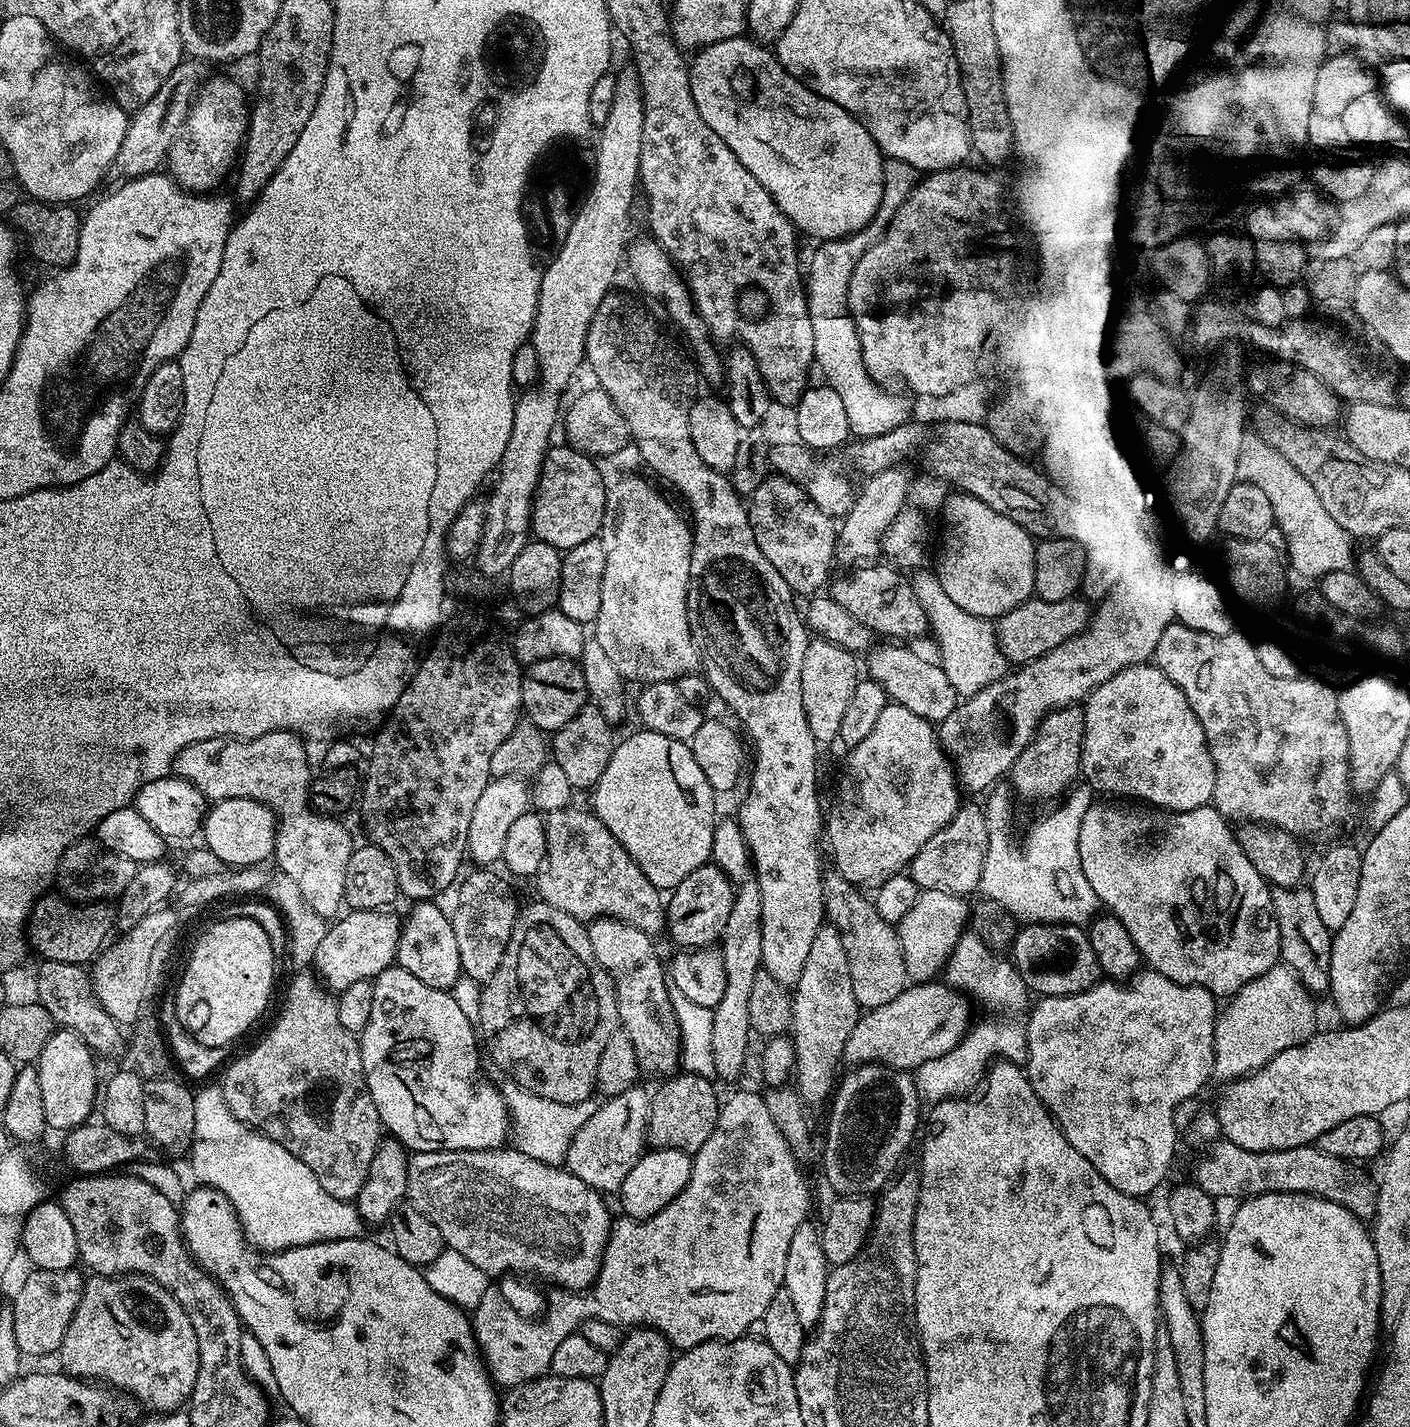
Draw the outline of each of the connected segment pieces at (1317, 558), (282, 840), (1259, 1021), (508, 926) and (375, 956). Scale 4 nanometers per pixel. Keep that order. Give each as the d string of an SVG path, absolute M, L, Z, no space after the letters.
M1255 434L1245 435L1239 444L1237 481L1245 480L1266 494L1270 507L1274 509L1275 527L1280 528L1284 535L1284 544L1288 547L1288 556L1292 559L1292 568L1300 576L1313 576L1319 578L1330 574L1334 570L1349 570L1354 564L1354 551L1352 544L1354 538L1326 511L1322 506L1318 493L1302 474L1274 446Z
M267 732L253 740L237 740L226 736L194 742L176 756L175 775L190 782L204 795L205 801L215 802L230 798L250 798L272 809L278 817L274 861L281 873L293 880L310 910L323 918L332 918L341 911L346 886L346 866L354 847L352 836L335 816L324 816L312 806L314 771L308 765L305 741L295 732Z
M1277 962L1266 974L1262 974L1257 980L1251 980L1241 992L1236 993L1223 1005L1222 1011L1216 1018L1216 1033L1214 1034L1214 1054L1216 1061L1212 1067L1217 1077L1221 1076L1224 1082L1239 1080L1241 1076L1255 1072L1270 1058L1277 1056L1287 1048L1297 1048L1304 1043L1309 1036L1317 1031L1316 1008L1312 1005L1313 993L1304 987L1303 982L1296 977L1291 968L1283 962Z
M472 870L468 877L463 877L457 894L456 909L450 912L454 926L454 938L458 941L458 958L460 971L477 984L483 986L490 978L494 978L494 970L502 962L502 954L506 954L506 946L510 942L510 934L514 930L518 903L509 881L503 875L495 876L492 870Z
M352 910L347 913L349 916L341 915L335 921L337 924L332 924L327 929L325 937L318 945L314 968L321 981L333 993L339 994L346 990L346 986L354 986L354 982L373 981L378 974L396 964L402 920L401 917L391 916L390 913L388 910L374 912Z

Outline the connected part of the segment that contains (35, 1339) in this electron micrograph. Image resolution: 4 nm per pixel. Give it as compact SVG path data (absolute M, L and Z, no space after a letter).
M75 1267L66 1270L29 1271L29 1276L20 1284L16 1297L10 1301L14 1316L14 1335L18 1350L25 1357L48 1356L59 1353L66 1330L76 1313L76 1307L84 1297L85 1277L76 1273Z

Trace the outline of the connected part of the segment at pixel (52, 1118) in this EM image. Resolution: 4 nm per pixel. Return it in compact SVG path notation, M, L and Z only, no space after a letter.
M60 1028L53 1032L50 1042L46 1042L46 1046L42 1050L36 1073L38 1074L38 1082L42 1086L42 1103L46 1109L46 1122L49 1129L54 1133L67 1134L80 1124L89 1123L92 1107L98 1104L98 1084L96 1088L96 1063L97 1057L88 1049L86 1042L82 1042L82 1038L78 1038L76 1032L72 1032L69 1028Z

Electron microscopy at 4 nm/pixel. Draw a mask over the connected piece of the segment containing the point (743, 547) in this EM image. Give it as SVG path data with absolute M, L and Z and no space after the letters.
M619 290L608 293L606 298L598 306L594 314L594 322L590 322L590 330L586 334L586 350L584 351L587 367L592 367L592 372L596 375L595 383L614 402L614 406L622 414L622 418L628 427L628 435L631 443L636 444L640 451L640 456L665 480L668 484L673 484L678 491L684 495L684 500L688 503L688 508L692 511L691 519L694 521L692 528L692 557L690 558L690 582L688 583L688 621L690 622L690 634L694 638L694 646L700 655L700 668L705 680L712 687L713 693L717 697L721 696L726 703L732 707L732 712L744 723L744 728L748 731L748 736L752 739L752 744L756 747L756 769L752 772L752 785L748 788L748 797L744 800L744 805L740 808L738 821L741 832L745 836L748 844L748 851L751 853L751 865L754 867L754 879L760 886L762 894L762 958L760 959L763 969L770 974L780 985L792 988L798 978L801 977L802 967L806 962L806 954L810 954L810 945L814 942L814 934L818 934L821 924L825 923L824 915L824 876L820 872L820 848L822 844L822 812L820 816L820 800L816 797L816 751L818 745L816 739L810 734L810 726L806 722L806 712L802 706L802 658L806 654L810 643L810 633L802 619L801 613L796 612L792 605L794 593L786 586L782 574L770 566L766 554L758 550L758 542L754 542L754 530L748 521L748 509L745 501L732 489L731 479L725 473L710 470L698 458L698 450L694 450L694 441L690 438L690 406L692 401L697 399L696 380L698 384L698 372L693 361L682 349L676 345L676 340L672 336L667 336L660 329L660 324L643 308L640 304L635 304L628 296L623 296Z

